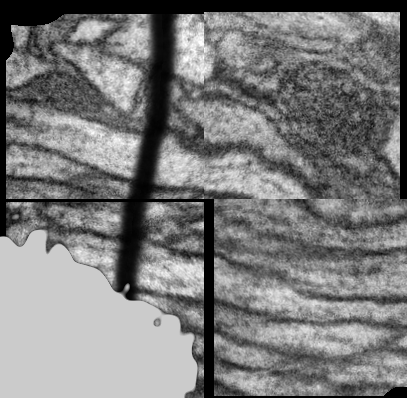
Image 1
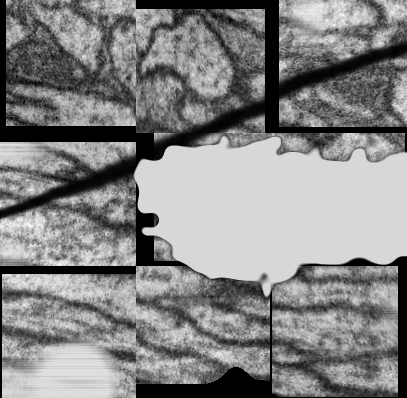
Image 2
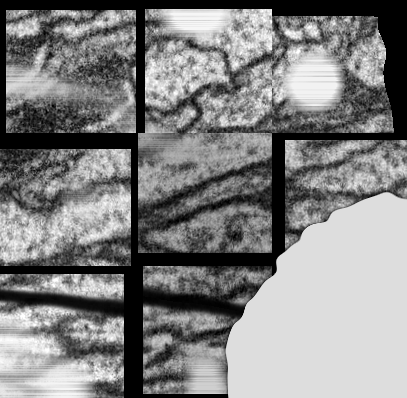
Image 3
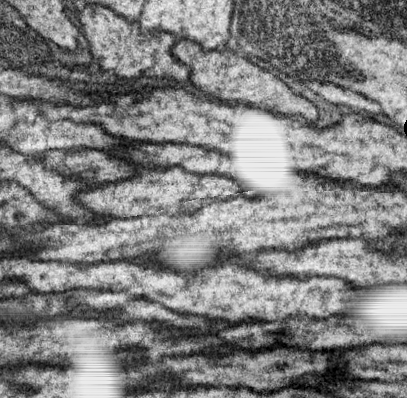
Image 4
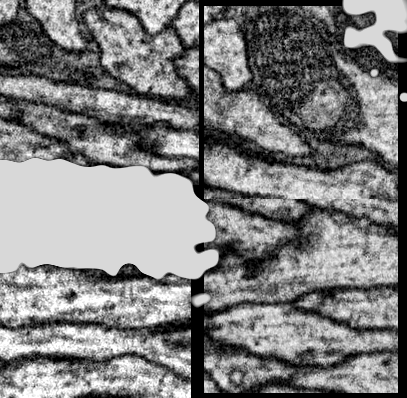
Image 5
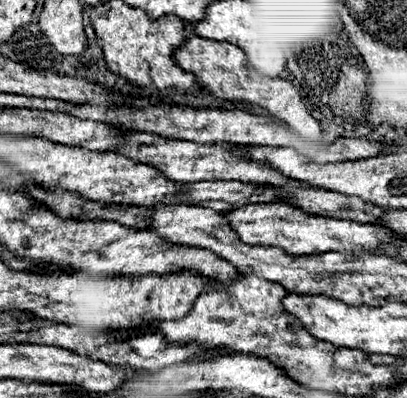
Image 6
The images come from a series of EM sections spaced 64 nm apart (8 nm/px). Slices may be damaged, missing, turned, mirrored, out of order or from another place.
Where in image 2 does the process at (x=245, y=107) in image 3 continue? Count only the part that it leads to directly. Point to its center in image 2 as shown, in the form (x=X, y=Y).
(x=131, y=47)

